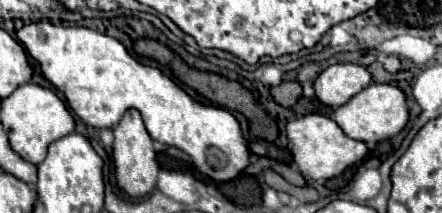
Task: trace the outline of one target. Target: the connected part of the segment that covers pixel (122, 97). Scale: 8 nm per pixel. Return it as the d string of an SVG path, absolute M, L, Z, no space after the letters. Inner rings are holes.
M40 20L34 24L28 24L24 28L18 30L18 40L22 42L22 46L28 50L28 54L40 64L42 74L46 76L48 82L52 82L56 88L60 88L70 104L70 108L76 112L76 116L94 128L114 128L116 122L120 122L122 114L128 108L136 108L142 114L142 120L146 124L148 134L164 144L172 144L176 148L180 148L182 152L186 152L194 166L210 176L216 182L228 182L232 178L236 178L250 162L250 150L248 144L242 136L240 130L240 122L234 118L232 112L228 112L222 106L214 106L214 104L202 104L198 100L194 100L190 94L186 94L174 80L170 80L160 68L154 66L146 66L142 62L138 62L126 48L124 44L120 44L116 38L110 38L106 34L100 34L96 30L90 28L80 28L80 26L54 26L48 20ZM208 146L216 146L226 154L226 166L224 168L214 168L208 164L208 156L206 150Z

